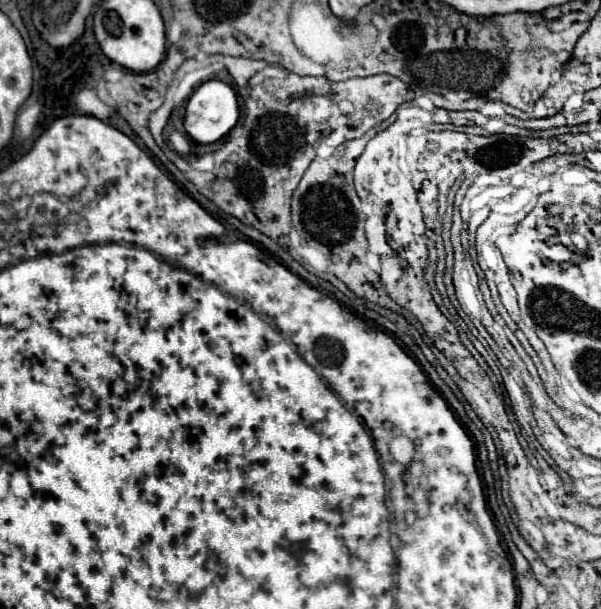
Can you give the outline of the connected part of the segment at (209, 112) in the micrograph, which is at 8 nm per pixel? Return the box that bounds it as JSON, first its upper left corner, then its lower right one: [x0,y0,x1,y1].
[184,79,240,143]

